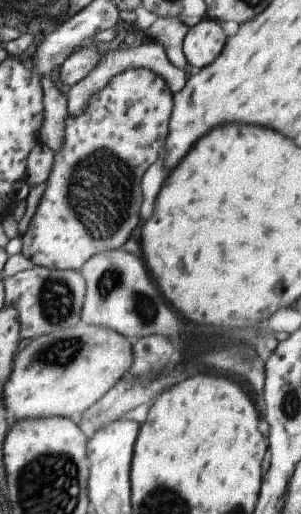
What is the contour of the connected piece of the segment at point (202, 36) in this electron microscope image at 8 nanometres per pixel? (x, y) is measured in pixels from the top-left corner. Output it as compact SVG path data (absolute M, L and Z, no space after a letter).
M202 18L197 25L190 27L183 44L183 49L189 65L204 68L204 66L212 64L212 62L220 56L220 52L224 50L226 40L228 40L228 36L226 36L224 28L216 22L216 19Z

